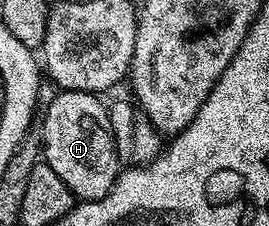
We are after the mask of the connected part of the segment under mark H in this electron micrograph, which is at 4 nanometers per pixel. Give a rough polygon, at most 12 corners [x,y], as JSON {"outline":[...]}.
{"outline":[[93,92],[45,106],[42,159],[76,201],[109,194],[121,163]]}

